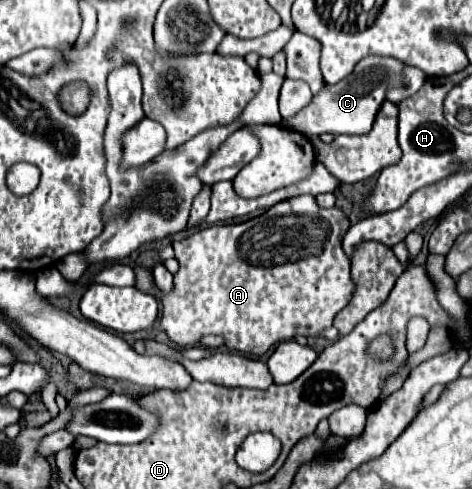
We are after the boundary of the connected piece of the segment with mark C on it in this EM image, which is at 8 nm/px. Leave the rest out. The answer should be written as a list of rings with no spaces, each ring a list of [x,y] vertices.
[[[380,55],[364,57],[348,77],[344,77],[334,85],[324,85],[320,93],[316,93],[302,111],[298,111],[290,119],[284,119],[284,125],[304,135],[322,135],[322,133],[364,135],[372,129],[374,117],[384,101],[386,89],[402,85],[400,75],[402,67],[404,65],[392,57],[380,57]]]

